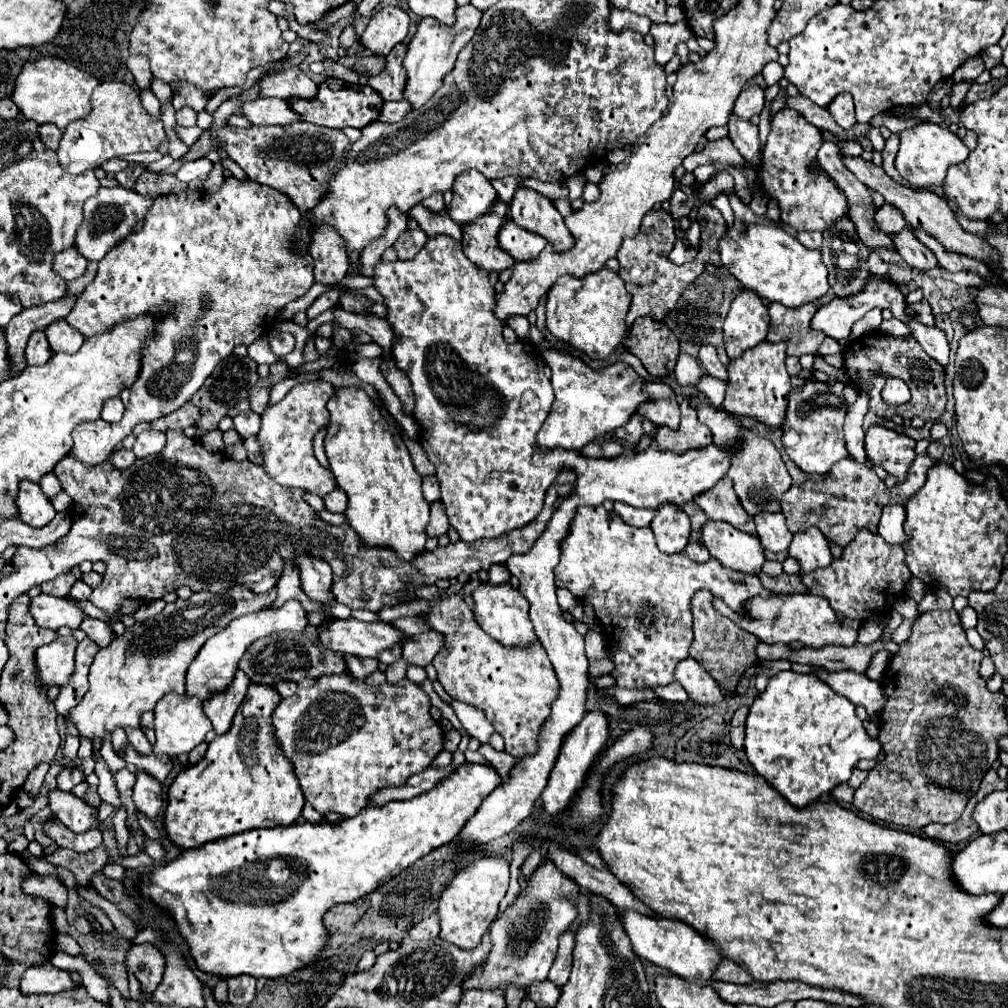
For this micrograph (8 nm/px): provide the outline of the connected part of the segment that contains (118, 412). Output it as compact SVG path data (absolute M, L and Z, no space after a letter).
M112 397L104 403L104 407L102 407L102 419L104 421L116 423L122 419L122 415L124 415L124 405L122 405L120 397Z

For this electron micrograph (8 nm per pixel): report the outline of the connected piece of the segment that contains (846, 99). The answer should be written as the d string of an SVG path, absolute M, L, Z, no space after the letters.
M840 93L830 105L828 105L832 117L836 119L836 123L844 129L852 129L852 125L856 123L854 117L854 101L850 93Z

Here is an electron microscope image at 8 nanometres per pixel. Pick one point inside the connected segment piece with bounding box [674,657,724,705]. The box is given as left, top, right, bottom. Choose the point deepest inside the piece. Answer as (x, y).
(699, 684)

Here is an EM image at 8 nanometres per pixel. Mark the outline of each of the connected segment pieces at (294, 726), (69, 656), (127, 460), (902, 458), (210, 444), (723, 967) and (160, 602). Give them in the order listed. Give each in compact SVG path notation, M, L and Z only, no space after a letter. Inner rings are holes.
M324 675L318 679L306 677L298 683L296 695L280 701L272 715L272 723L284 755L294 765L306 799L320 815L330 811L336 811L344 817L356 815L366 807L368 797L374 791L382 787L404 785L410 775L430 767L432 759L444 749L444 731L430 715L428 695L420 689L420 685L408 679L398 681L396 685L384 683L380 687L370 687L350 675Z
M56 637L50 645L42 645L36 649L36 675L42 689L50 689L52 685L66 685L74 675L74 657L76 657L78 641L70 637Z
M118 449L118 451L114 451L114 453L110 455L110 463L112 463L116 469L126 469L126 467L130 467L130 465L134 463L134 459L136 459L136 455L134 455L132 451L128 451L128 449Z
M870 427L866 431L866 455L874 465L886 469L888 475L896 477L898 483L904 483L912 461L916 441L904 433L896 433L886 427Z
M216 429L212 433L206 433L202 439L202 445L208 449L208 451L214 451L214 453L224 453L224 441L222 441L222 431Z
M724 959L720 963L720 969L716 969L716 979L718 981L728 981L728 983L752 983L754 977L750 973L746 973L744 969L740 969L738 963Z
M156 599L156 601L150 601L150 603L142 603L140 609L136 611L136 621L146 621L146 619L156 617L164 609L164 605L166 605L164 599Z

